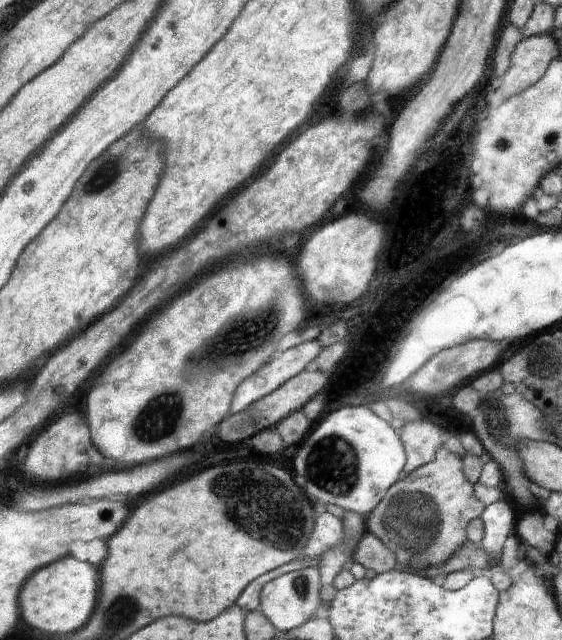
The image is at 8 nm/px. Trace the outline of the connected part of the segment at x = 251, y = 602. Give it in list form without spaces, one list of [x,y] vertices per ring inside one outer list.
[[[302,556],[301,559],[295,559],[293,562],[285,563],[285,566],[277,567],[277,569],[273,569],[272,571],[253,579],[253,581],[243,589],[243,593],[239,595],[235,605],[239,605],[239,607],[243,608],[245,613],[259,610],[261,591],[271,579],[280,577],[285,573],[293,572],[295,569],[303,569],[303,567],[318,567],[319,565],[320,557],[307,559],[307,557],[304,556]]]

